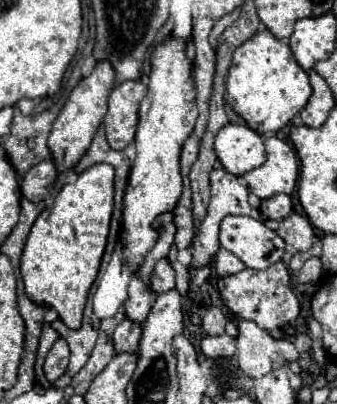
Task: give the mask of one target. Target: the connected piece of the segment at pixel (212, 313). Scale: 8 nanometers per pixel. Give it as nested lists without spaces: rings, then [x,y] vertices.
[[[210,307],[202,317],[202,331],[206,335],[222,335],[226,325],[226,317],[218,307]]]

